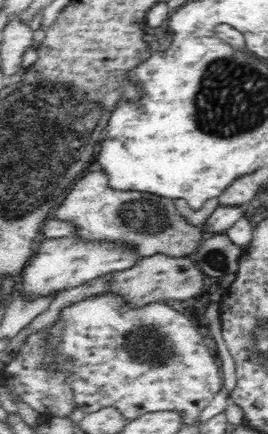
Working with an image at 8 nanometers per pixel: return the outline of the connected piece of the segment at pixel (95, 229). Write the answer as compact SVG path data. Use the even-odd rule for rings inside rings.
M98 167L83 175L81 180L74 182L71 192L67 194L67 198L54 211L54 218L63 222L72 222L76 226L73 235L87 242L91 242L91 240L120 242L120 244L132 246L136 250L136 254L141 258L150 257L154 254L167 254L171 258L190 256L198 249L198 246L205 238L211 236L206 225L189 225L175 208L173 199L139 191L113 190L108 185L107 175Z

